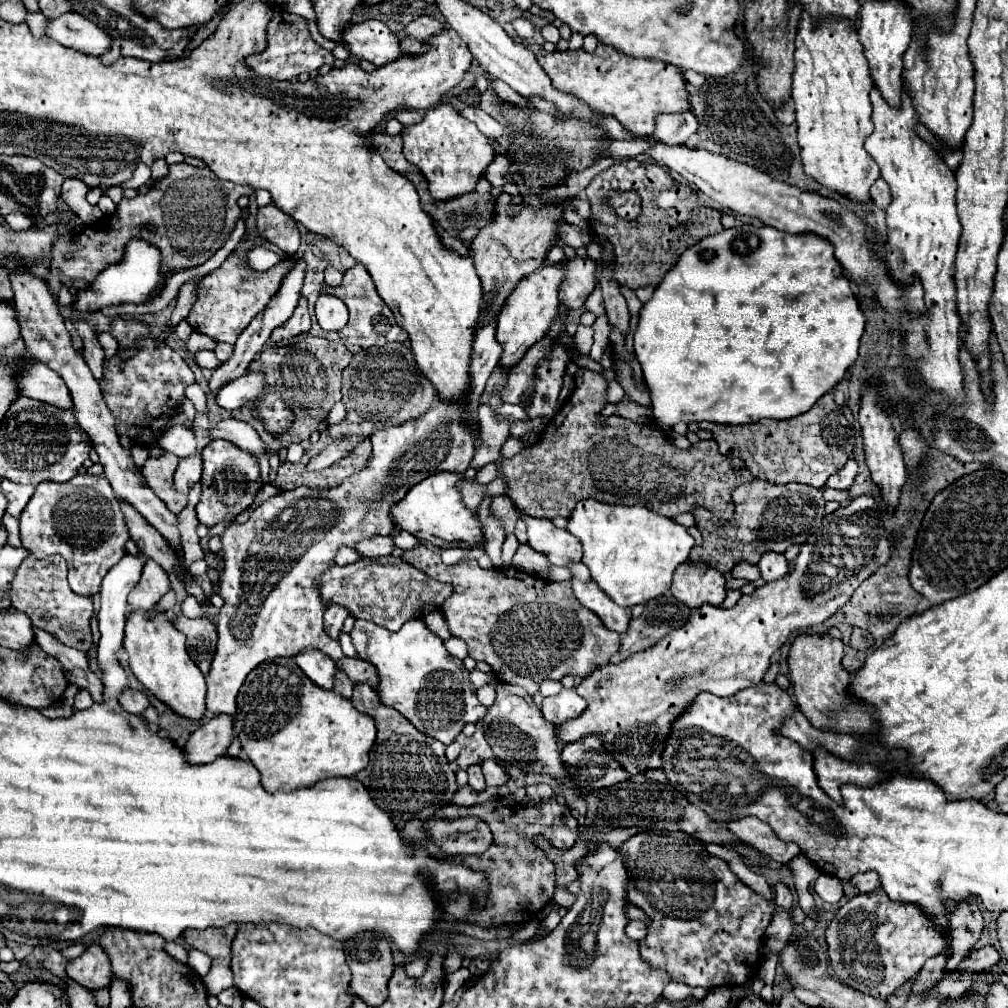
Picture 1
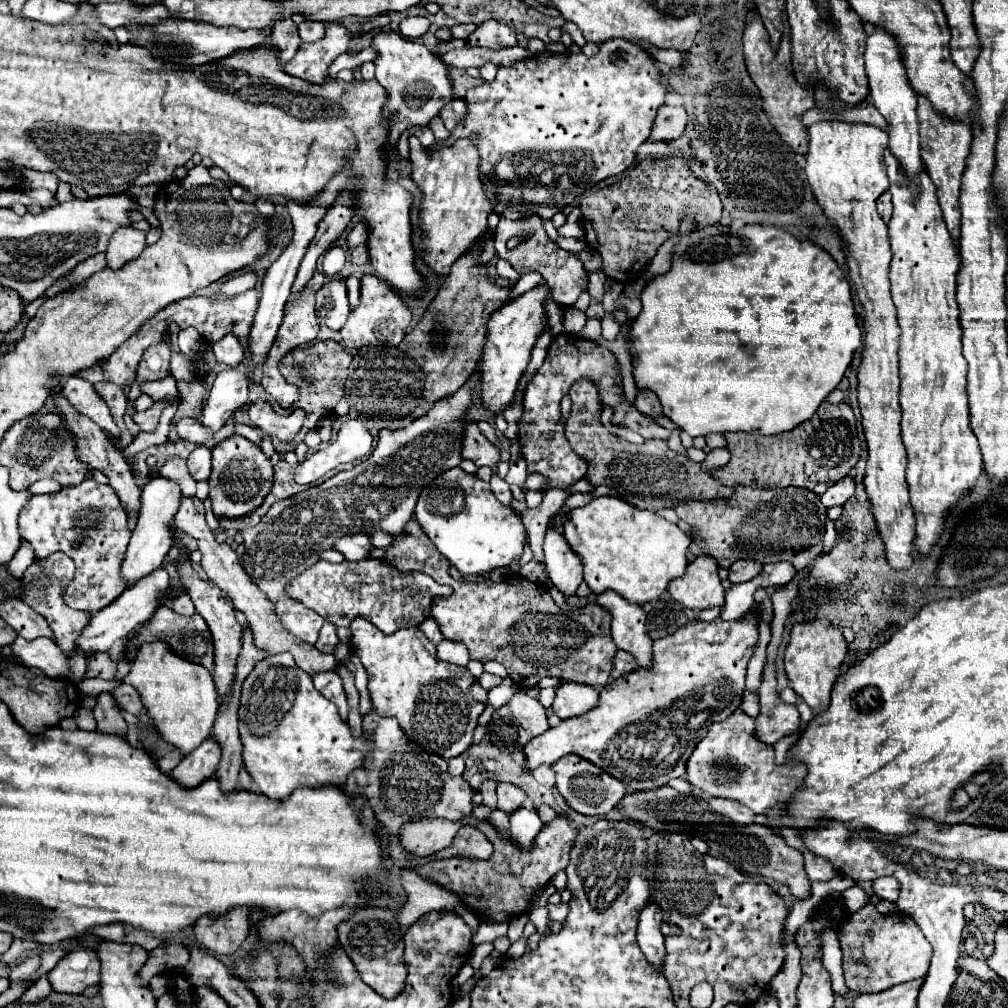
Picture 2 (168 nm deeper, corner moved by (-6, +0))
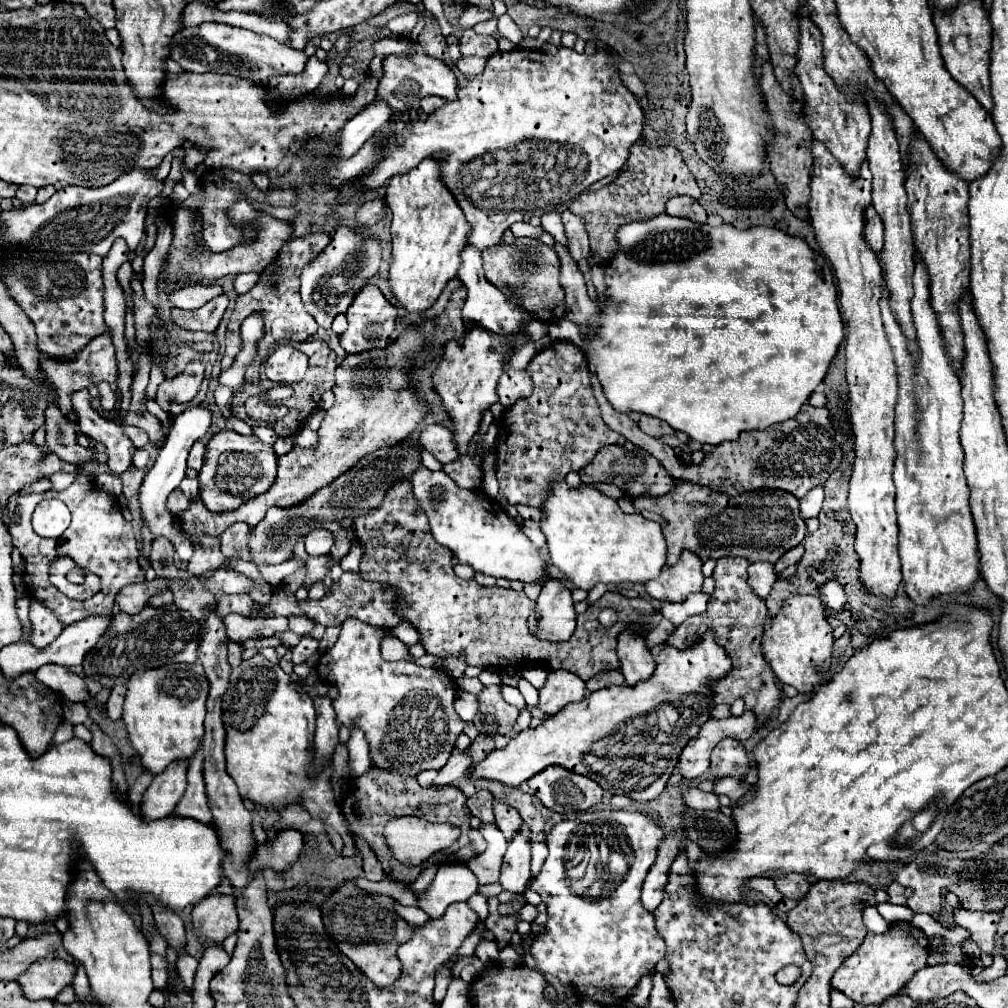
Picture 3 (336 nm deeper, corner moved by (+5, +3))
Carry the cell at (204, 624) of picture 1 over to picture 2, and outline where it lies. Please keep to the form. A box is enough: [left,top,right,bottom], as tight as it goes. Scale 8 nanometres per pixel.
[127,607,213,671]

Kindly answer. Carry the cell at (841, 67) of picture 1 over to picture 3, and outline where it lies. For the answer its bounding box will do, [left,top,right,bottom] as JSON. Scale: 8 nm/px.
[810,140,900,598]

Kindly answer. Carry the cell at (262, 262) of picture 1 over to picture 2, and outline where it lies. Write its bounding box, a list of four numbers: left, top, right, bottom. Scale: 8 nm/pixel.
[221,271,259,297]

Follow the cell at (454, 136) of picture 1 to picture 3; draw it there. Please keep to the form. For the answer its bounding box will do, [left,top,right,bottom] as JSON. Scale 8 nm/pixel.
[386,160,470,312]

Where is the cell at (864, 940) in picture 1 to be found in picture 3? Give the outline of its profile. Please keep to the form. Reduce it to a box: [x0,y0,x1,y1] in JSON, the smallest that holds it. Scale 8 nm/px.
[830,922,928,1006]

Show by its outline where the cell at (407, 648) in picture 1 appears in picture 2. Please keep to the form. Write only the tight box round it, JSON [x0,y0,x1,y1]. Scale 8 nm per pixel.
[351,619,485,759]

